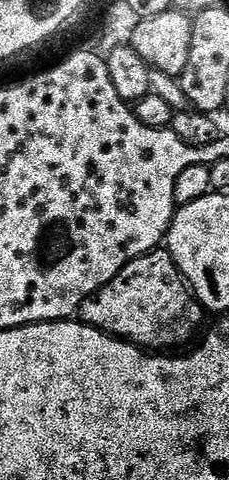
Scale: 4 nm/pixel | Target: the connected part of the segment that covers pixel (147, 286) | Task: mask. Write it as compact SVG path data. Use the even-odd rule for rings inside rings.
M167 249L149 251L148 254L127 263L105 287L86 297L78 312L79 322L88 323L99 331L114 335L117 339L126 339L129 343L153 353L168 353L173 349L183 348L180 347L183 343L191 344L201 334L205 326L204 318L206 318L204 308L192 294L191 287L188 286L188 282L185 281L184 275Z

